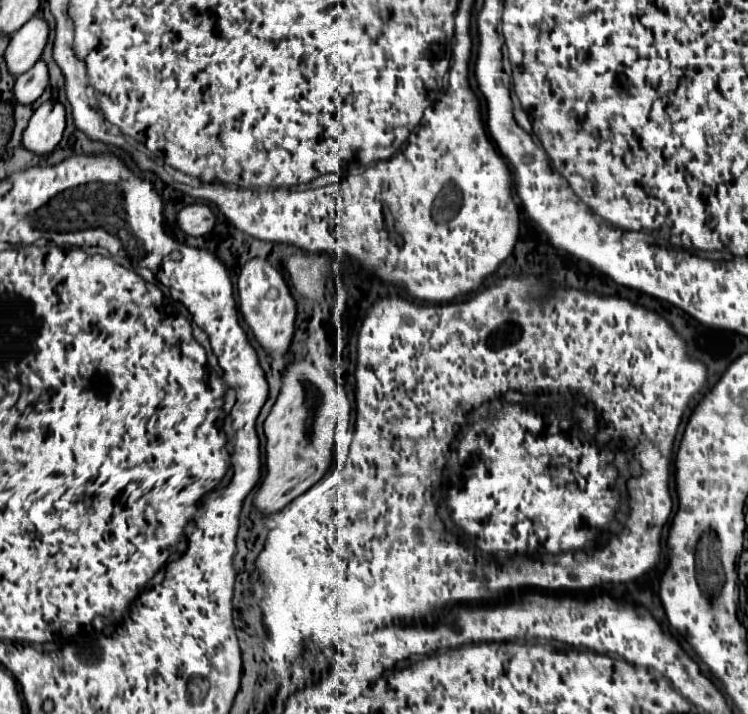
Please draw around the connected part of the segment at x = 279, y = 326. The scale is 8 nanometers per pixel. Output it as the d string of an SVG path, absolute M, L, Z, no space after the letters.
M252 258L240 272L238 296L240 296L240 310L244 314L244 320L252 328L256 340L270 352L282 354L284 350L288 350L290 340L294 336L296 302L282 274L266 258Z

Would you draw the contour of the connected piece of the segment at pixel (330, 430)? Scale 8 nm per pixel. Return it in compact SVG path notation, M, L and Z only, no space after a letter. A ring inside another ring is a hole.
M304 358L286 366L280 396L264 422L268 474L254 498L254 504L262 514L282 510L328 472L334 458L334 428L338 420L348 422L350 412L352 406L346 390L326 372L320 372L310 360ZM326 438L330 440L330 446L324 446Z

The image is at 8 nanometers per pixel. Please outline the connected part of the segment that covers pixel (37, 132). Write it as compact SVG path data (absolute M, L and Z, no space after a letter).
M46 100L32 114L22 144L36 154L50 154L66 128L66 108L58 100Z

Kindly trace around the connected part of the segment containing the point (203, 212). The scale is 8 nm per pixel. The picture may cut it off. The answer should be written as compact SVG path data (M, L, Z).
M190 204L178 212L180 228L190 236L202 236L216 226L216 216L206 204Z

